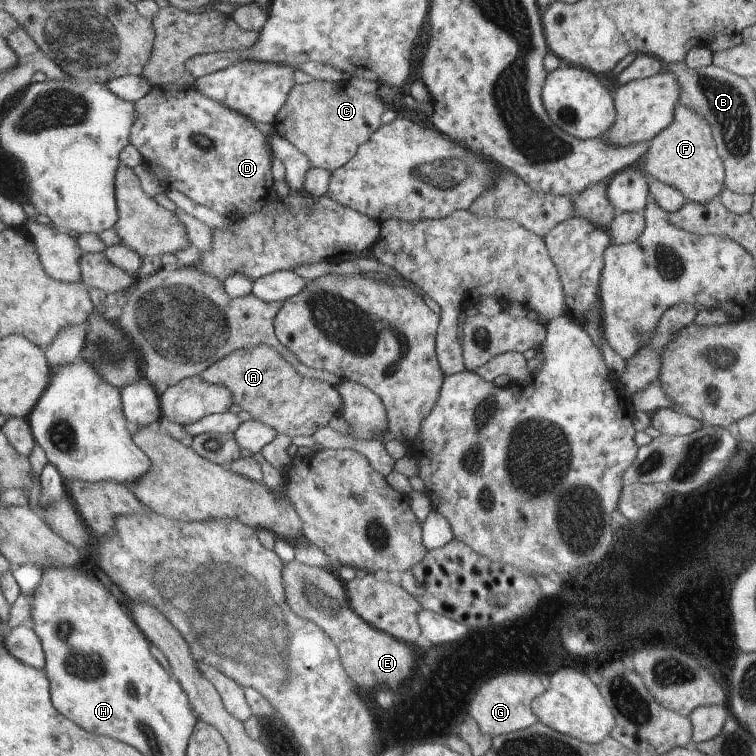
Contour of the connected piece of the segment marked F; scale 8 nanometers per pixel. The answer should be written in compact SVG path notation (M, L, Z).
M681 102L674 108L673 122L649 141L645 154L646 159L641 170L646 176L649 179L653 178L656 181L678 189L687 203L704 205L707 201L717 198L724 188L724 166L717 154L709 125L705 122L705 119L696 115L694 111L681 104Z

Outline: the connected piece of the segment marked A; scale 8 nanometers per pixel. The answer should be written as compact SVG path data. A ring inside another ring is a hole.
M263 343L254 349L235 351L203 371L201 376L210 383L227 385L234 396L234 403L250 413L255 421L263 421L278 433L295 437L313 437L314 434L330 424L330 420L342 413L342 396L331 383L323 379L302 376L295 367L281 355L277 349Z

